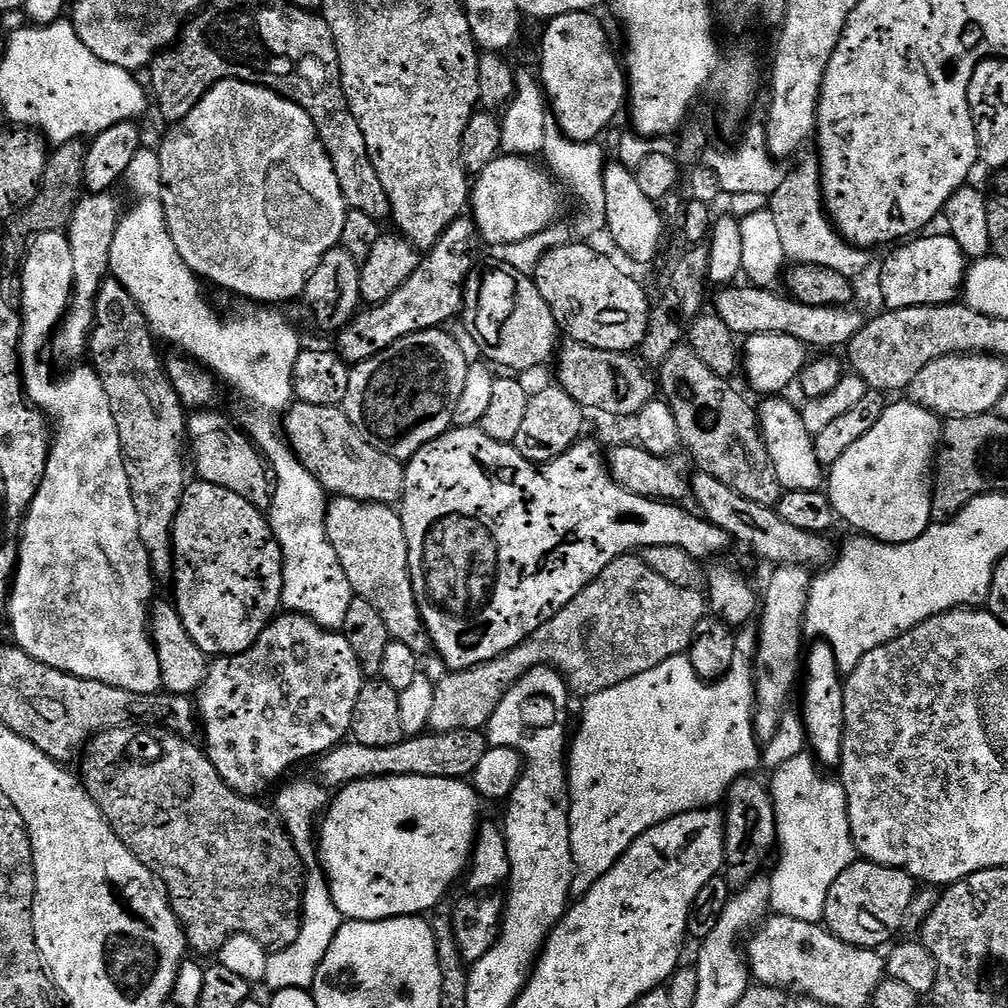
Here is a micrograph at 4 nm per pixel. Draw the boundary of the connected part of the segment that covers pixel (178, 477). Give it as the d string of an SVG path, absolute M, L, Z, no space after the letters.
M104 280L96 299L96 325L92 328L90 364L100 375L106 398L110 398L110 414L114 414L114 426L118 426L120 449L124 451L128 465L134 510L138 510L138 534L142 538L142 546L146 546L153 577L157 581L171 581L174 576L172 531L186 487L186 409L168 380L165 361L162 356L160 360L159 354L156 353L155 343L157 344L157 341L153 337L146 314L142 314L140 304L134 302L134 298L130 298L130 290L126 290L126 286L122 286L122 282L117 280Z

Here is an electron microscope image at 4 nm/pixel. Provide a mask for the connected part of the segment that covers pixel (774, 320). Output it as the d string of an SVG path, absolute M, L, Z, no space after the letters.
M724 286L717 291L720 293L716 296L714 311L738 338L747 338L762 332L777 332L783 336L792 336L810 348L816 346L826 348L822 350L834 350L836 346L845 347L866 322L865 316L850 306L816 307L809 310L806 305L793 302L787 295L775 296L775 291L766 288L736 287Z

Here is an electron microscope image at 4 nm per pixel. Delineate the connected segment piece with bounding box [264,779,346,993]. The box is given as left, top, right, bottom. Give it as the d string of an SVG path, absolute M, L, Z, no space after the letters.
M315 779L313 780L294 781L277 794L276 804L274 803L276 816L288 831L288 837L291 838L301 860L304 861L307 872L304 881L304 913L302 926L298 930L298 939L281 952L272 952L266 962L264 984L272 987L273 993L287 988L311 989L314 978L318 974L318 966L322 966L322 958L326 958L326 950L330 950L338 930L346 923L334 902L332 891L328 889L328 878L324 875L318 855L318 829L328 810L329 801L326 796L324 800L325 789Z

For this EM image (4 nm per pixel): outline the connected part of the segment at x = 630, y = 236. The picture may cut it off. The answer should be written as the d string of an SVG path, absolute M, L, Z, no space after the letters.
M619 162L605 165L603 186L606 195L606 232L617 248L638 264L655 260L664 238L664 220L657 203L639 189L635 173Z

